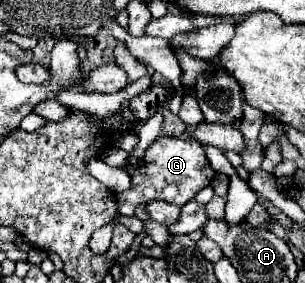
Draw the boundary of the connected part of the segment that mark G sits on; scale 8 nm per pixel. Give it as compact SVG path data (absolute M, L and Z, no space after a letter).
M170 136L156 138L146 148L146 154L138 166L124 164L122 170L126 170L126 174L132 178L130 188L116 196L118 210L122 216L134 216L140 204L148 204L152 200L164 200L176 206L184 206L188 200L194 198L196 192L206 188L214 176L214 170L206 160L206 154L200 142L194 142L190 138L170 138Z

